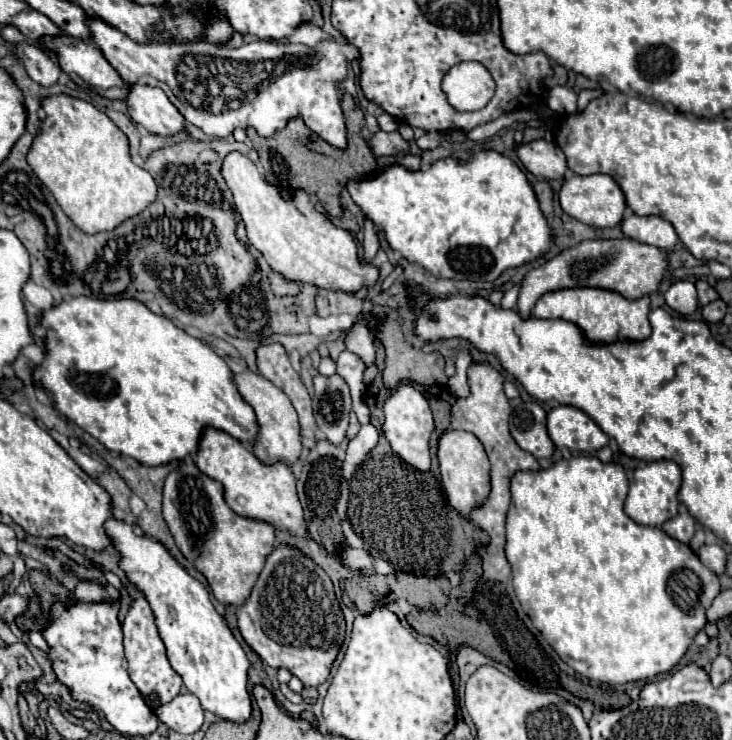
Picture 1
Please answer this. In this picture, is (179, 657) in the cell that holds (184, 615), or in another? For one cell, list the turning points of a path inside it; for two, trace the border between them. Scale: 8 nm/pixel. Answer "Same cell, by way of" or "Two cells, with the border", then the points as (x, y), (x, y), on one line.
Same cell, by way of (179, 634), (173, 645)

